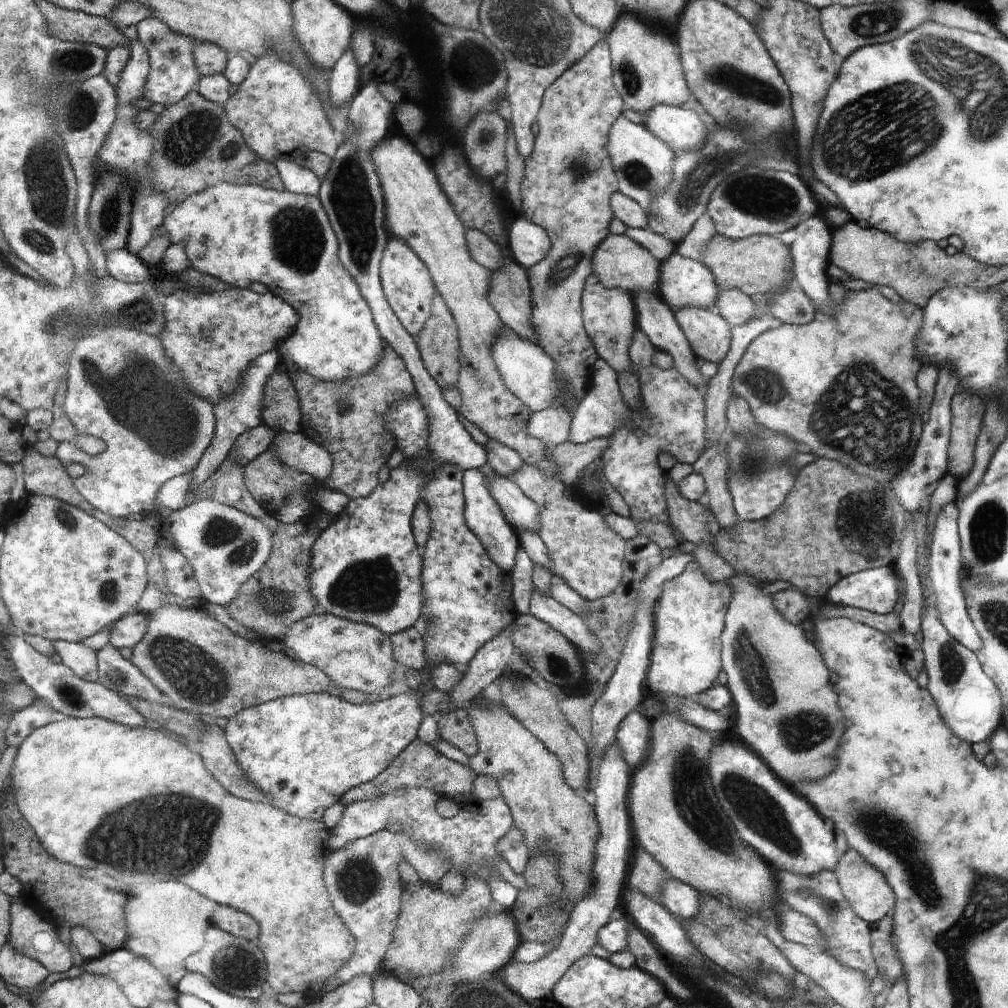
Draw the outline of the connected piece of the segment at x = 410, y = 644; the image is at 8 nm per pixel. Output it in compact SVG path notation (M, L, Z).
M416 625L403 632L392 634L390 642L393 643L393 656L398 663L408 668L421 669L426 662L425 641L416 629Z

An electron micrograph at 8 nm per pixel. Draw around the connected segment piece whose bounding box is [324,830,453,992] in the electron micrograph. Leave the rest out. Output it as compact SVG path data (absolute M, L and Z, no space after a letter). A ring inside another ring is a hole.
M380 830L380 832L374 833L369 837L363 837L358 839L357 841L348 842L345 846L342 846L342 848L338 848L337 850L332 849L325 856L324 878L326 878L326 884L328 884L328 888L330 888L330 898L334 898L334 906L338 906L338 914L342 914L342 918L346 918L346 926L350 926L350 930L354 930L354 934L358 934L358 936L356 936L356 938L358 938L357 951L352 958L352 962L350 962L350 966L346 966L346 968L338 970L338 972L336 972L336 974L334 974L334 976L332 976L330 980L328 980L328 986L330 986L330 990L326 990L326 992L333 991L339 986L350 982L350 980L352 980L352 978L356 978L358 974L366 974L366 976L372 977L374 976L374 974L376 974L376 972L379 972L382 960L386 955L386 950L388 950L388 946L390 946L390 942L392 942L392 938L394 938L392 930L394 930L394 926L396 926L396 918L398 918L398 914L400 914L402 881L401 877L399 876L398 864L400 864L402 860L406 860L408 864L411 864L412 867L414 867L414 869L416 869L416 871L418 872L418 875L421 875L423 877L423 881L430 884L432 887L438 887L439 880L453 866L451 856L447 853L447 850L444 847L435 847L430 843L416 842L416 840L412 840L412 838L410 838L410 836L406 834L406 832L400 832L400 834L392 834L392 832L389 832L388 830Z

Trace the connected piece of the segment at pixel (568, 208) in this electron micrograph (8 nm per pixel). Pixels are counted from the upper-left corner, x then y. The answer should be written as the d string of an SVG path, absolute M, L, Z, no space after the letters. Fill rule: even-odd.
M606 40L598 42L593 50L580 61L574 62L561 76L558 82L554 82L554 86L550 86L546 102L541 103L542 114L538 114L540 132L536 137L536 148L532 158L525 162L522 206L523 217L546 230L551 242L546 258L528 270L533 297L532 342L541 346L555 364L554 376L559 385L559 395L555 400L556 404L549 406L562 407L572 418L593 384L594 364L599 357L585 329L581 298L584 296L585 282L592 273L593 250L608 236L609 224L614 218L612 197L620 190L620 179L610 162L608 132L617 123L616 118L622 115L624 102L617 88L614 88L612 52Z

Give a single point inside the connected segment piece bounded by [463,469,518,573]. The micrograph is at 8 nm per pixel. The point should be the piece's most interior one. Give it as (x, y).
(483, 517)

